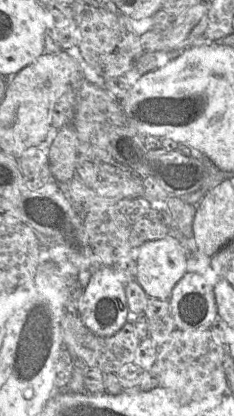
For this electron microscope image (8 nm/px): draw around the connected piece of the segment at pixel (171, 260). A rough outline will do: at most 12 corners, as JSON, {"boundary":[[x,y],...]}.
{"boundary":[[176,234],[135,250],[136,280],[168,300],[187,272]]}

